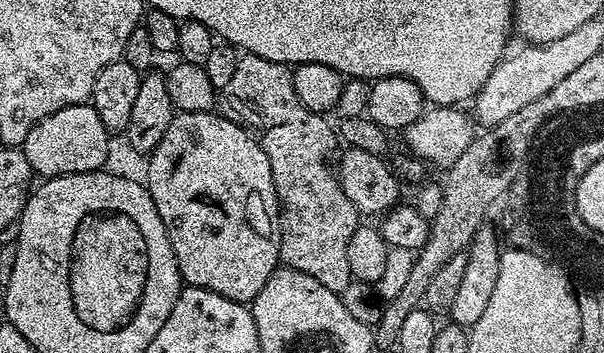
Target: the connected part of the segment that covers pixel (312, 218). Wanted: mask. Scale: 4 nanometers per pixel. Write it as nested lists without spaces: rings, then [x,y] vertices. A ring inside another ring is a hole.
[[[244,53],[240,57],[237,68],[233,71],[233,77],[230,78],[229,84],[225,84],[225,88],[221,92],[221,97],[217,102],[218,113],[228,118],[233,124],[243,127],[243,131],[249,136],[253,136],[260,144],[265,152],[265,156],[269,156],[269,168],[273,172],[273,184],[275,185],[275,195],[279,197],[279,260],[282,265],[293,268],[297,272],[305,272],[305,276],[313,276],[313,280],[317,280],[317,284],[321,284],[325,288],[329,288],[329,292],[342,295],[345,288],[349,288],[352,282],[352,276],[349,272],[349,236],[353,236],[353,232],[361,224],[361,215],[359,211],[353,208],[353,204],[349,200],[349,196],[345,196],[345,192],[339,183],[339,175],[327,161],[336,153],[335,144],[337,145],[337,134],[333,126],[327,123],[328,119],[324,115],[313,112],[309,108],[305,108],[305,104],[301,104],[301,100],[297,100],[297,92],[293,92],[293,80],[291,79],[292,67],[286,62],[274,62],[273,60],[265,60],[256,54]]]

